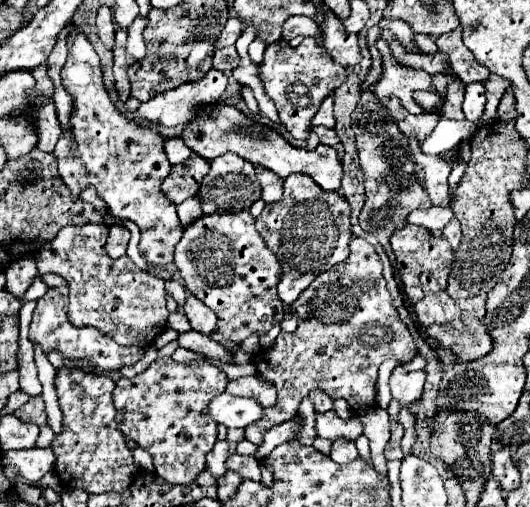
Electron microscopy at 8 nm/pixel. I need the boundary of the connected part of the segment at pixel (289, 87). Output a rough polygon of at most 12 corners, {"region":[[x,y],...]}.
{"region":[[314,37],[270,43],[258,77],[292,137],[346,71]]}

